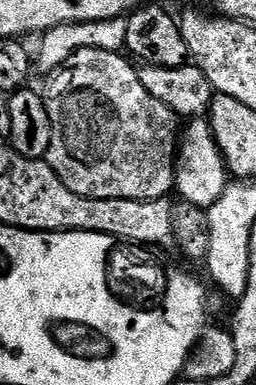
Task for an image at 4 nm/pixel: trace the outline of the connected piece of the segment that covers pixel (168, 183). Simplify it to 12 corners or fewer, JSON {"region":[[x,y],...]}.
{"region":[[128,56],[48,81],[45,160],[80,197],[174,192],[179,118]]}

